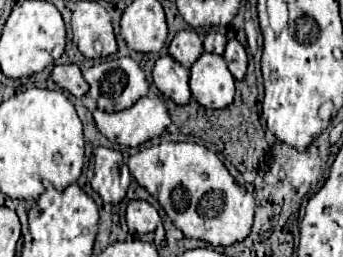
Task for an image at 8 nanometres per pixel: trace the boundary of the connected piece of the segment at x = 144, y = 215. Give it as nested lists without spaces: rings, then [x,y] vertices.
[[[131,201],[127,205],[127,227],[131,233],[151,233],[161,225],[157,209],[147,201]]]

